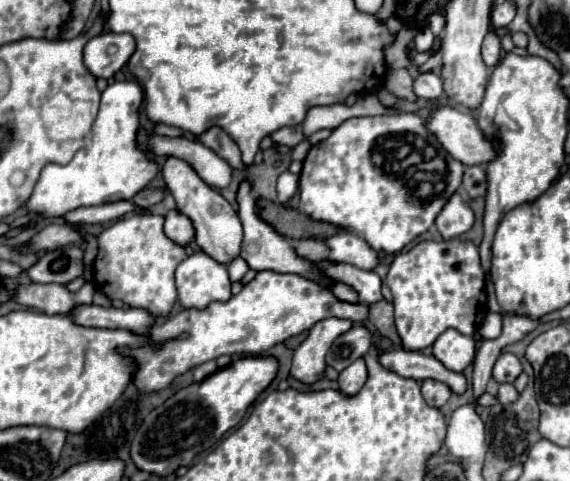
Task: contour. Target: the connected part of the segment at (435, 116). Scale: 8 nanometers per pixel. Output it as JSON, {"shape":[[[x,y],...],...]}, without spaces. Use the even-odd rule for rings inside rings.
{"shape":[[[454,105],[434,109],[426,119],[426,129],[464,165],[484,165],[496,157],[494,145],[480,133],[474,115],[462,113]]]}

